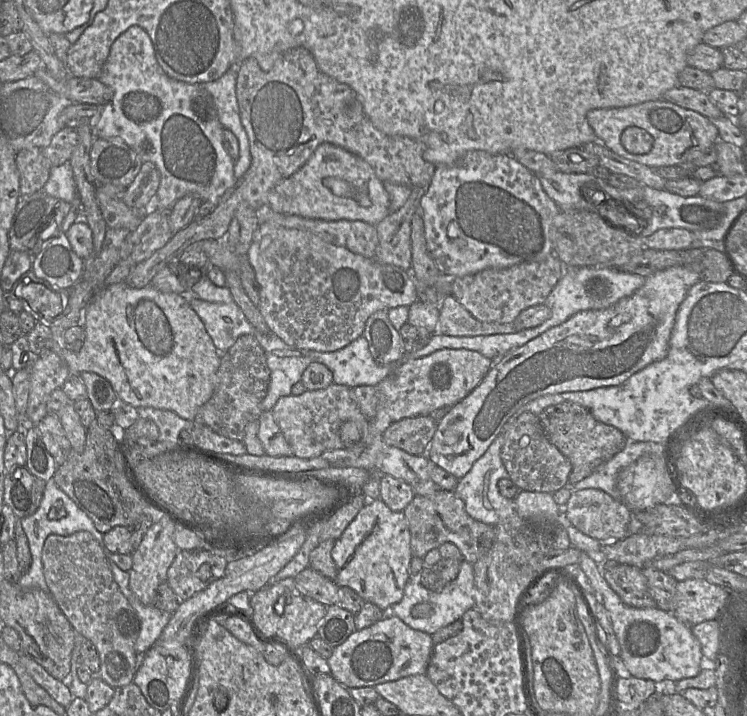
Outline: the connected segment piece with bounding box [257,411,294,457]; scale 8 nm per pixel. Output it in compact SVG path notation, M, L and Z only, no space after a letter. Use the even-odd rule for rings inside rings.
M271 411L261 414L257 436L264 448L265 455L270 457L294 456L292 448L274 420Z

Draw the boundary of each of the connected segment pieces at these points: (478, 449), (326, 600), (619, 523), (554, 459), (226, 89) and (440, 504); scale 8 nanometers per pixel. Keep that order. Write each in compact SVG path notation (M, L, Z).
M674 266L658 271L647 277L644 285L633 295L605 309L580 311L562 324L495 360L482 382L438 419L436 432L428 446L427 458L460 480L486 452L507 421L530 401L550 394L617 386L651 363L665 358L679 307L689 289L699 281L701 274L688 266Z
M307 567L295 578L295 585L303 595L306 595L325 606L339 603L339 586L332 579L318 571Z
M582 489L573 491L564 508L565 515L571 525L582 533L595 538L601 544L613 544L628 535L631 517L630 508L620 499L614 499L600 489Z
M530 412L519 413L515 424L505 431L501 460L509 479L521 491L554 493L568 483L572 472L571 462L549 441L538 416Z
M237 66L230 68L218 79L200 84L212 97L218 118L225 129L237 138L239 157L234 162L234 174L240 179L251 165L251 153L247 133L242 126L236 96Z
M439 489L431 495L415 495L403 513L410 531L410 545L414 557L423 559L430 550L450 542L457 546L467 562L473 564L491 549L496 540L495 526L470 517L464 502L454 492Z

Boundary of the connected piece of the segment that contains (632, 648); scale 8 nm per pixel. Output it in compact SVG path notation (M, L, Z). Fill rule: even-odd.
M581 552L579 564L587 576L594 593L608 611L620 646L620 658L633 677L678 681L696 676L701 670L703 653L691 627L676 618L673 612L658 608L634 608L626 605L611 589L603 576L603 567Z

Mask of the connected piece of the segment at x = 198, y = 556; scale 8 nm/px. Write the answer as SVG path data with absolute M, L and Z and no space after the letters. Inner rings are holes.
M178 550L167 571L167 582L185 601L222 578L228 561L209 550Z

